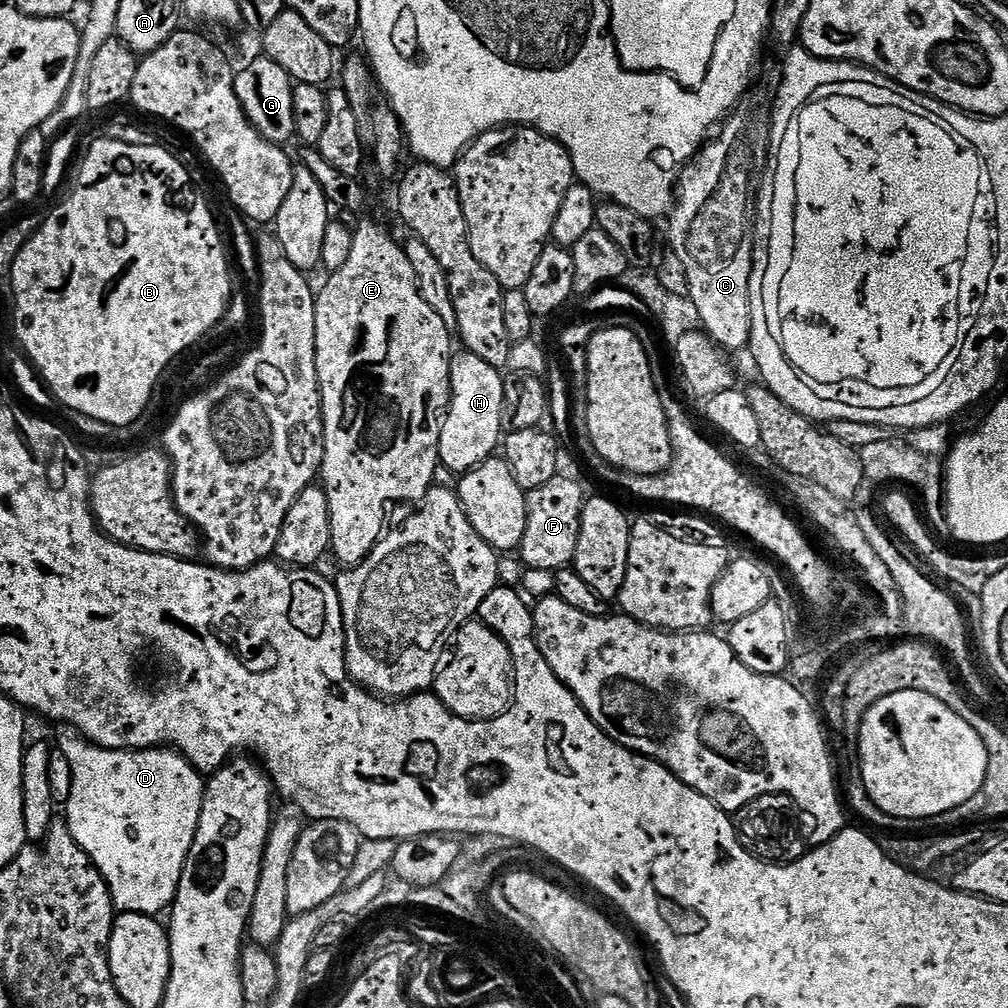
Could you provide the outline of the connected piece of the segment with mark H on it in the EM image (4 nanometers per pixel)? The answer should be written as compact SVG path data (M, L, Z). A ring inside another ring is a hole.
M460 350L452 358L450 382L452 405L448 407L440 435L440 462L445 469L463 474L477 468L484 460L493 459L495 452L492 451L501 447L504 376L501 369L490 366L490 362L478 358L478 354Z

